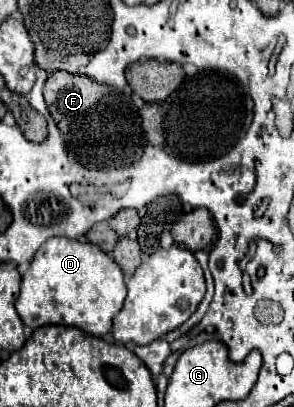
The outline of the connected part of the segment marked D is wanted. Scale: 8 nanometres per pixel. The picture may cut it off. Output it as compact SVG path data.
M50 238L40 246L30 268L22 274L16 310L30 328L44 324L80 326L92 336L104 336L112 330L112 318L122 308L126 296L124 274L116 262L98 246L86 240Z

